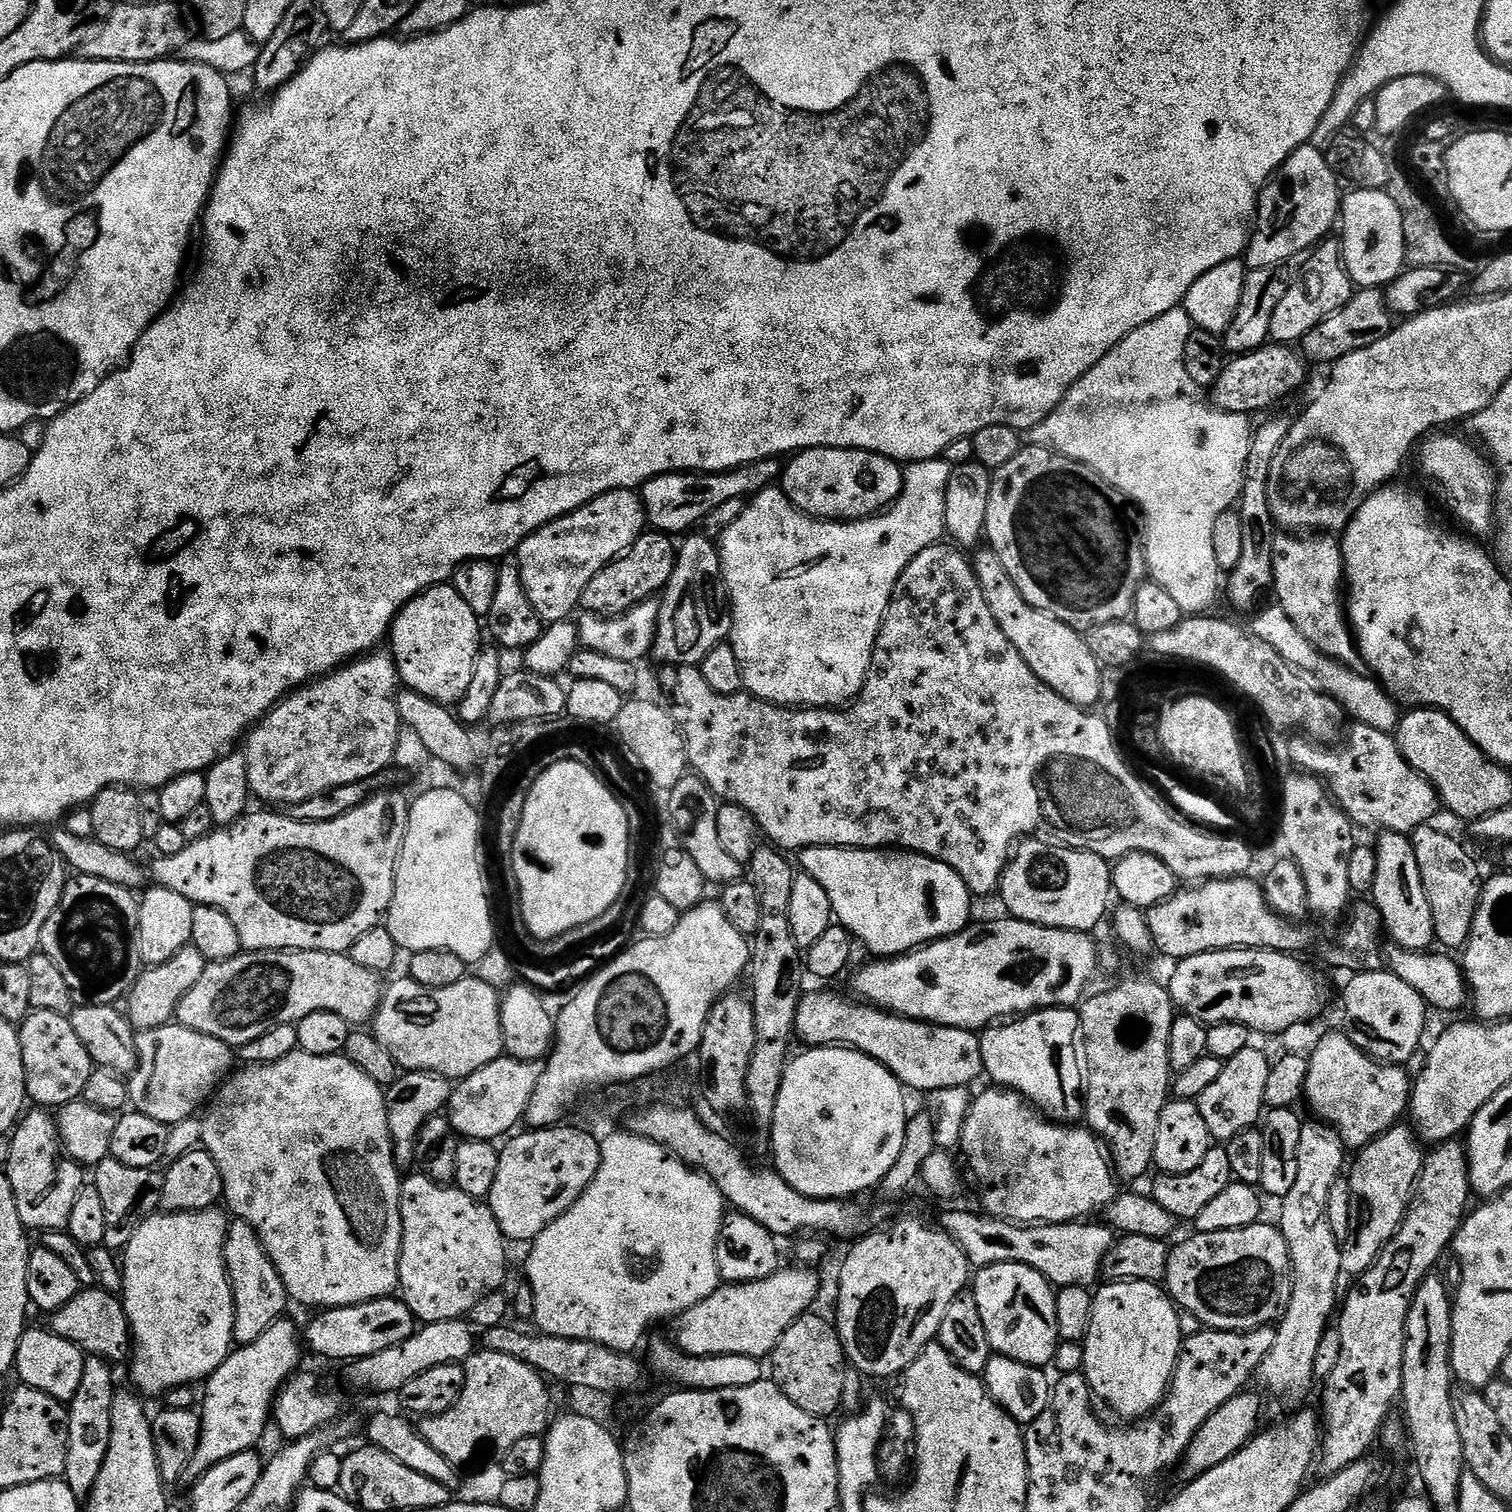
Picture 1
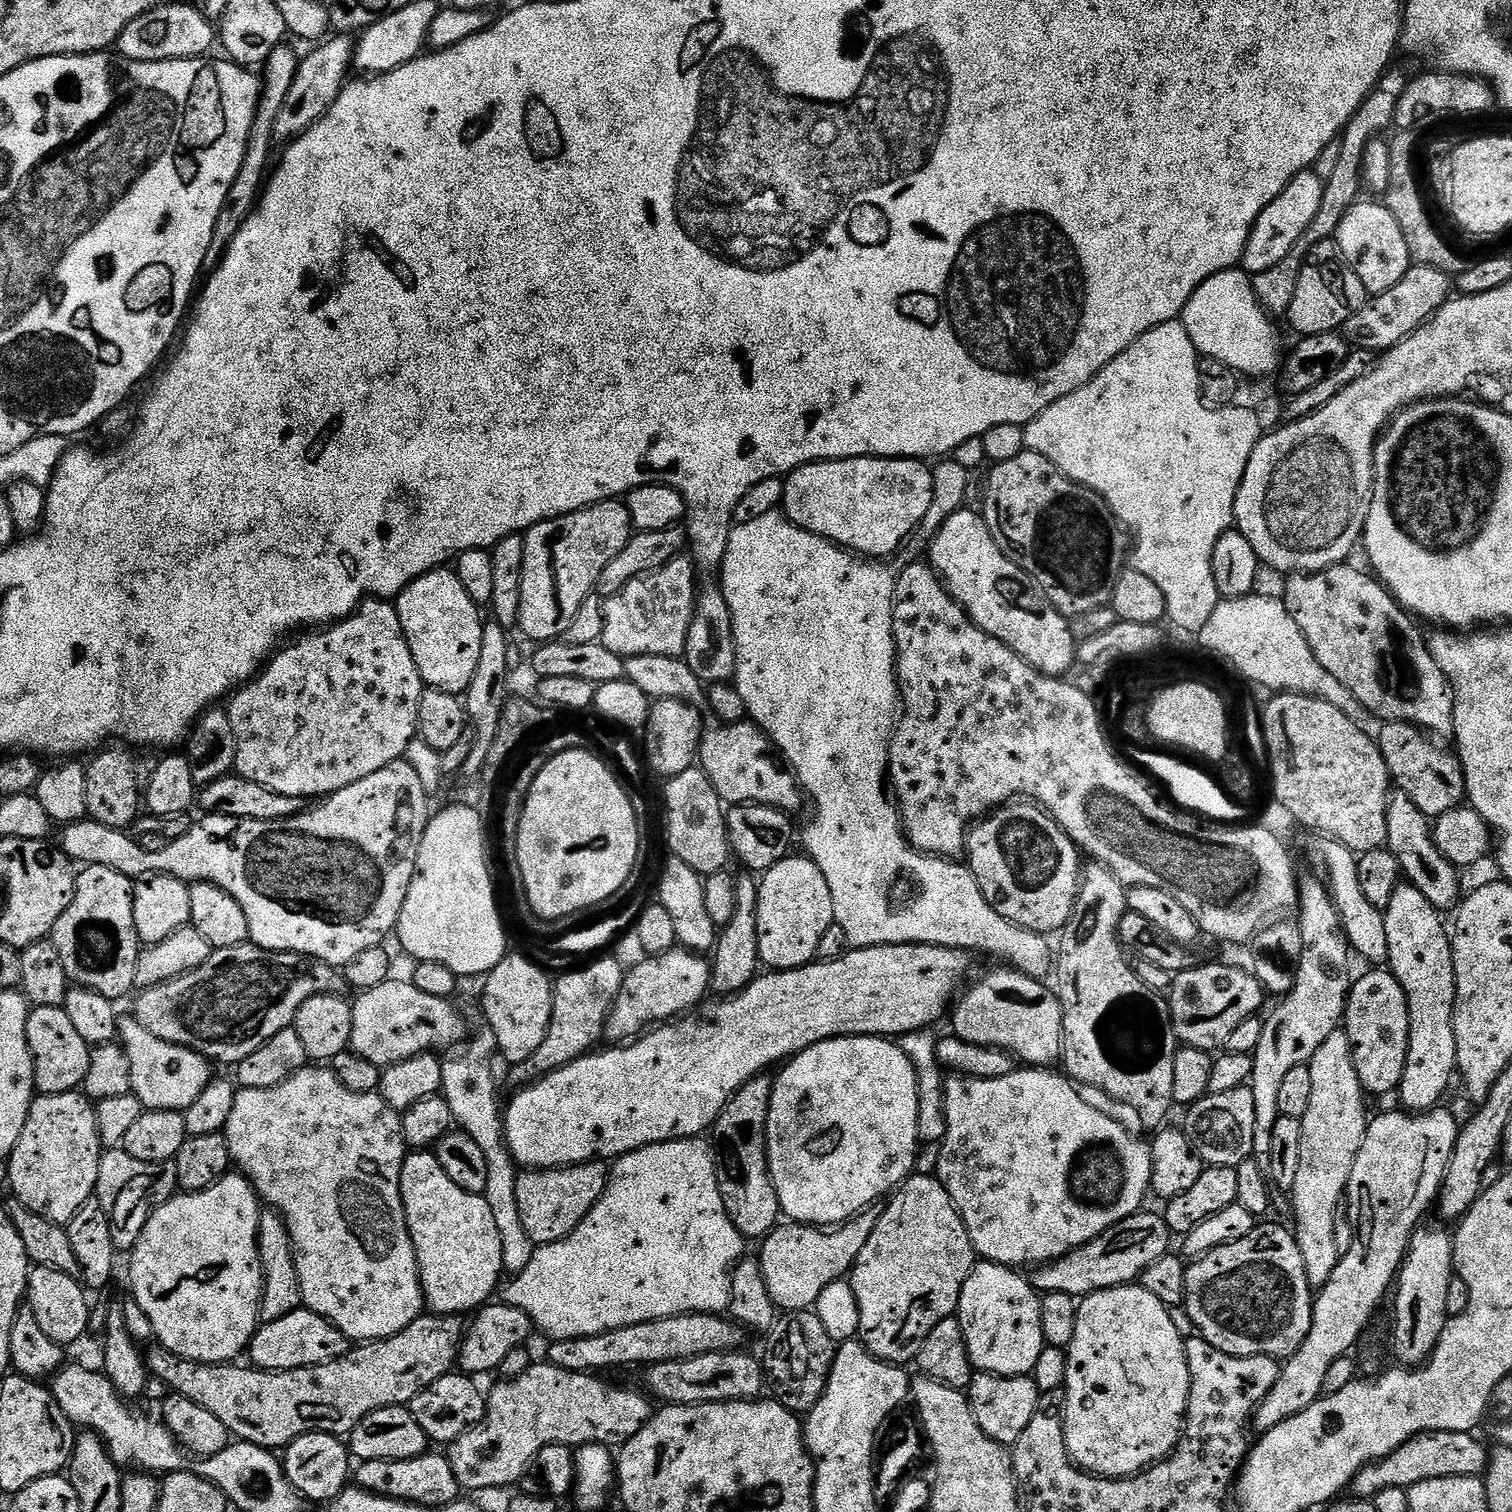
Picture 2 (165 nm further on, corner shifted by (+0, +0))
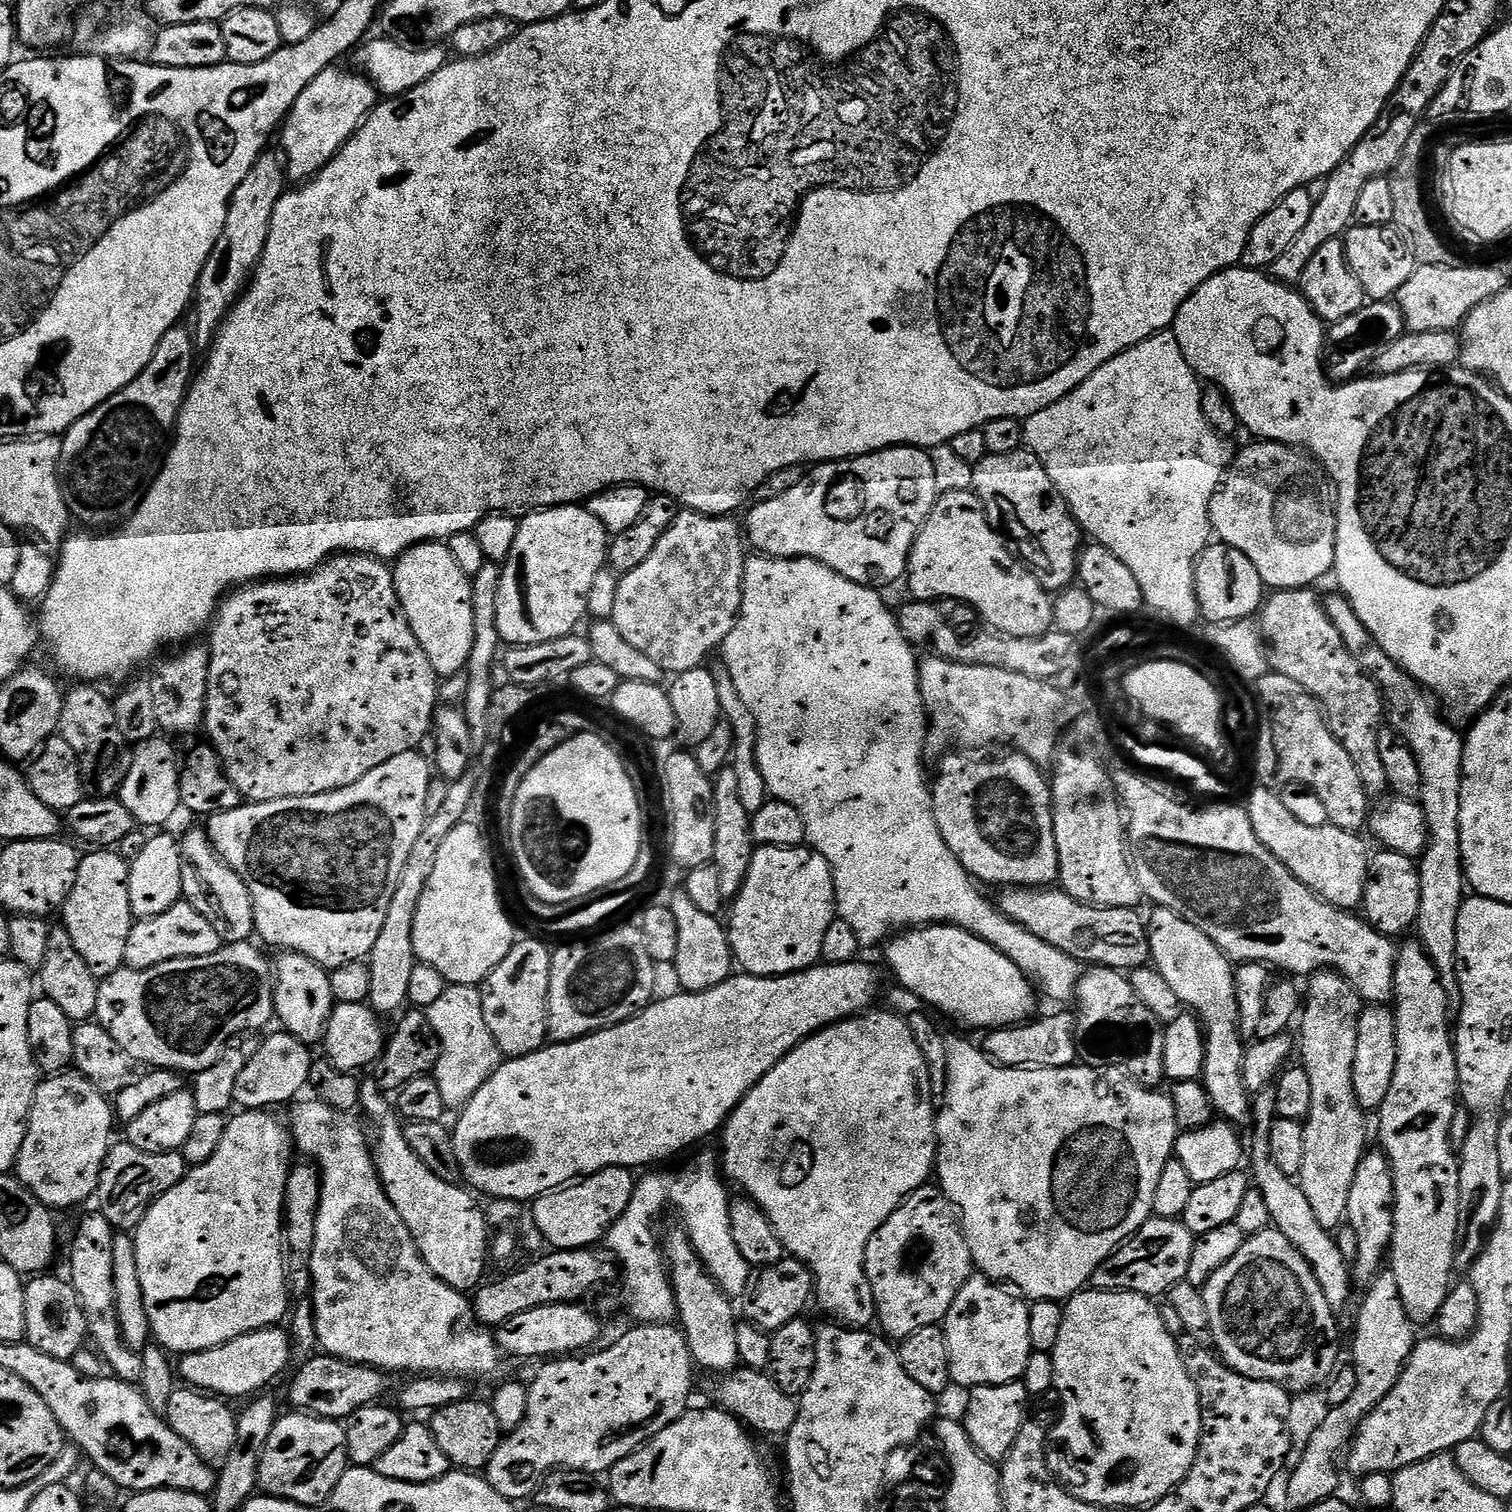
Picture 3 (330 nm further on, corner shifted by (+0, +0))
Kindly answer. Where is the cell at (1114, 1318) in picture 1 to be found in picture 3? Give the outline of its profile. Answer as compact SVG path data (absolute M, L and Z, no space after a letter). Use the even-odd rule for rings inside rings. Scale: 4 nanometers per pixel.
M1085 1290L1077 1292L1076 1295L1071 1296L1064 1304L1064 1317L1062 1318L1062 1331L1058 1333L1058 1342L1052 1351L1052 1361L1054 1362L1054 1374L1056 1375L1056 1383L1054 1385L1055 1395L1060 1395L1060 1404L1064 1407L1064 1413L1060 1416L1060 1421L1056 1424L1056 1429L1050 1432L1050 1443L1047 1445L1046 1451L1048 1453L1048 1469L1052 1471L1053 1476L1056 1477L1059 1483L1063 1484L1072 1495L1077 1496L1082 1502L1087 1504L1097 1504L1102 1506L1105 1510L1112 1510L1112 1508L1140 1508L1140 1510L1147 1509L1149 1504L1157 1504L1162 1498L1166 1498L1166 1494L1170 1494L1175 1488L1181 1484L1186 1478L1186 1474L1190 1474L1190 1466L1194 1466L1194 1458L1198 1454L1198 1446L1200 1445L1200 1435L1202 1434L1202 1418L1204 1411L1200 1408L1200 1395L1194 1386L1194 1382L1188 1373L1188 1367L1184 1364L1184 1356L1178 1345L1177 1337L1170 1334L1170 1330L1166 1330L1166 1322L1162 1322L1162 1314L1159 1307L1149 1297L1140 1296L1137 1292L1105 1292L1103 1290Z

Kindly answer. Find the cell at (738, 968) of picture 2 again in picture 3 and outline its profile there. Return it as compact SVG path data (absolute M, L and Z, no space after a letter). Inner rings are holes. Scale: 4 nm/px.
M729 766L720 771L712 785L714 790L714 858L720 875L720 889L725 901L731 902L742 890L746 876L750 874L750 864L758 847L752 839L752 818L742 806L742 798L738 791L738 774L735 767Z

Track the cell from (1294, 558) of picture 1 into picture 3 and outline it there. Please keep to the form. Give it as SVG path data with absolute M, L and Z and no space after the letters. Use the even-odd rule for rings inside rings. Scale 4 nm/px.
M1343 594L1335 595L1323 597L1324 609L1330 620L1338 626L1338 632L1342 634L1342 640L1346 642L1350 654L1354 654L1365 674L1379 686L1380 694L1384 698L1387 723L1395 729L1399 739L1412 749L1420 771L1418 803L1423 808L1428 822L1428 844L1424 848L1423 856L1418 860L1422 902L1414 932L1424 945L1426 954L1434 962L1449 1001L1456 1002L1460 999L1460 984L1456 980L1458 914L1466 899L1464 859L1460 853L1464 736L1456 733L1451 719L1444 720L1445 713L1438 707L1437 701L1420 687L1420 683L1409 672L1399 668L1376 645L1375 638L1362 624L1362 618L1358 618L1348 597Z

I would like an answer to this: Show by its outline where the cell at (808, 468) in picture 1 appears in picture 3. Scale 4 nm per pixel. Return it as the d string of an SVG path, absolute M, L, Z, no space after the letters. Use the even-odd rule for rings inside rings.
M907 446L887 448L881 452L871 452L865 456L853 456L850 460L829 460L823 464L815 465L811 470L805 471L802 482L798 482L798 486L786 490L786 494L781 494L778 498L770 498L769 500L753 503L747 509L747 512L749 512L748 524L746 520L746 540L751 547L752 544L756 547L753 549L757 553L766 556L777 556L779 560L793 560L794 558L817 560L826 566L830 566L830 570L842 574L842 578L850 578L850 582L858 582L867 588L884 590L887 584L892 584L895 580L903 581L905 579L908 571L908 555L912 553L914 542L918 538L922 526L928 521L930 510L936 505L937 499L938 491L935 486L934 462L927 451L919 448Z

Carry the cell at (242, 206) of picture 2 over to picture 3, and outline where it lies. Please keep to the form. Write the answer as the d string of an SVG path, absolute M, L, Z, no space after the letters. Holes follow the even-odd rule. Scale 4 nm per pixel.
M184 322L174 325L170 330L166 330L162 342L158 342L158 350L154 350L154 358L150 358L150 362L144 367L142 374L138 374L138 378L134 378L134 382L130 382L122 390L118 390L118 394L106 398L106 402L102 402L97 408L90 410L90 414L86 414L78 422L74 422L74 426L70 426L68 431L63 433L60 440L58 472L62 477L63 487L66 489L64 501L73 521L81 520L84 523L81 525L88 530L108 530L113 526L123 525L124 521L138 510L138 506L146 498L148 487L159 476L160 468L164 464L165 453L167 453L175 437L176 423L180 417L180 407L184 404L184 397L188 395L188 389L194 379L194 369L197 367L196 355L198 355L198 349L193 329Z

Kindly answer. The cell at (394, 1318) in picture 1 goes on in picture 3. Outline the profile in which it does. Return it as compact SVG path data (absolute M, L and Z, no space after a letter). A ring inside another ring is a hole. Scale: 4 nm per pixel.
M273 1326L234 1338L222 1346L210 1350L189 1352L178 1360L178 1376L185 1385L205 1394L215 1394L221 1398L228 1396L255 1397L263 1393L271 1380L276 1380L288 1368L294 1357L294 1341L283 1327Z

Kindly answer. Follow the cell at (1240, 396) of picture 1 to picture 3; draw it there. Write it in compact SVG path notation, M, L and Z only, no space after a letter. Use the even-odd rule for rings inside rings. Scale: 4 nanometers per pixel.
M1395 302L1365 303L1362 310L1350 314L1350 318L1342 318L1342 322L1331 325L1327 329L1326 371L1329 380L1347 382L1359 377L1371 367L1374 358L1378 358L1378 354L1382 354L1382 350L1386 350L1390 342L1403 336L1405 331L1404 315Z

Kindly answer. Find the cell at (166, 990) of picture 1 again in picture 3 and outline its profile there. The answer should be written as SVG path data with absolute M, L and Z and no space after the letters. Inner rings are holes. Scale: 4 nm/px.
M187 902L170 906L166 914L158 914L154 918L136 920L130 930L130 938L126 938L127 967L134 970L146 970L158 966L162 962L181 960L182 958L206 958L206 954L214 954L222 947L218 930L194 910Z

